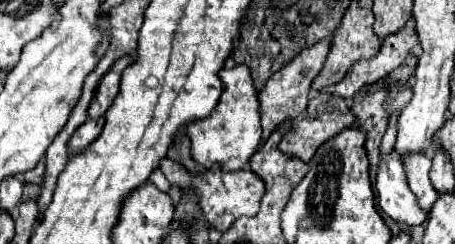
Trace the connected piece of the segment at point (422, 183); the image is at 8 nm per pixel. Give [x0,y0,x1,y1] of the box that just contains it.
[403,156,439,214]

